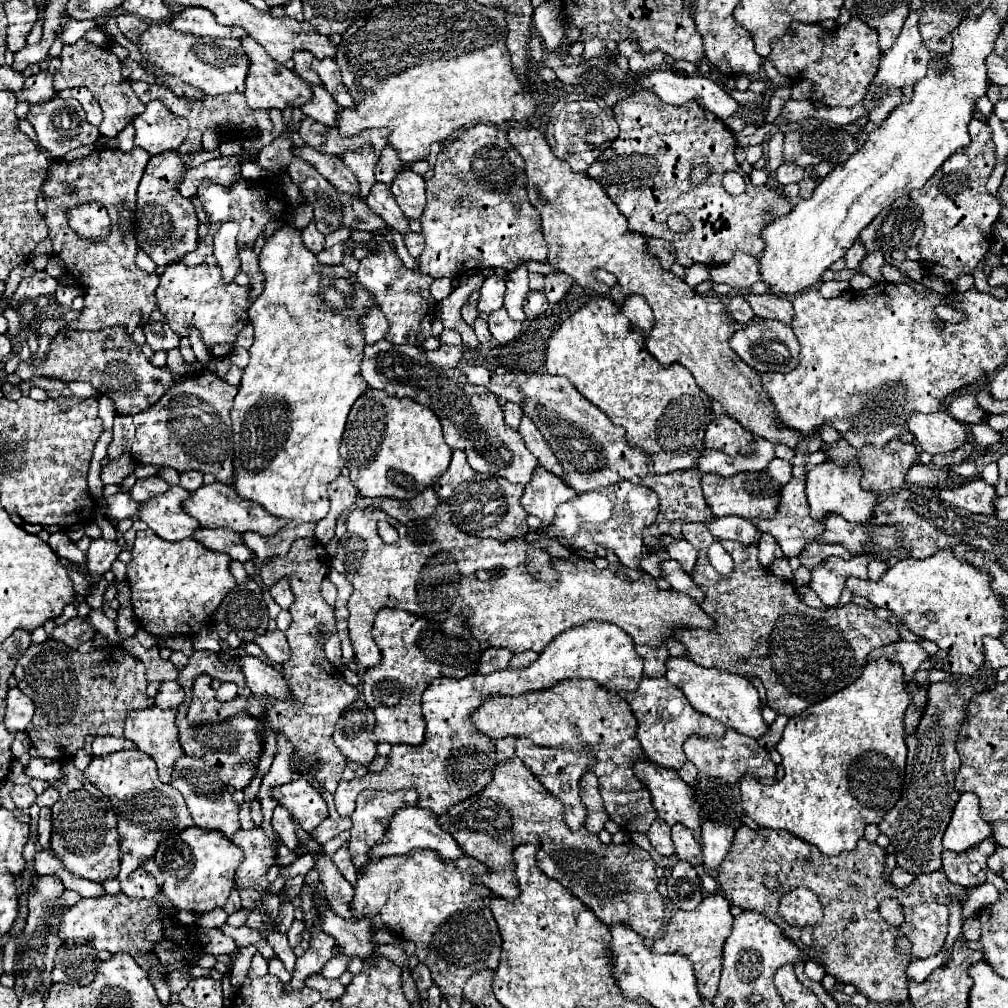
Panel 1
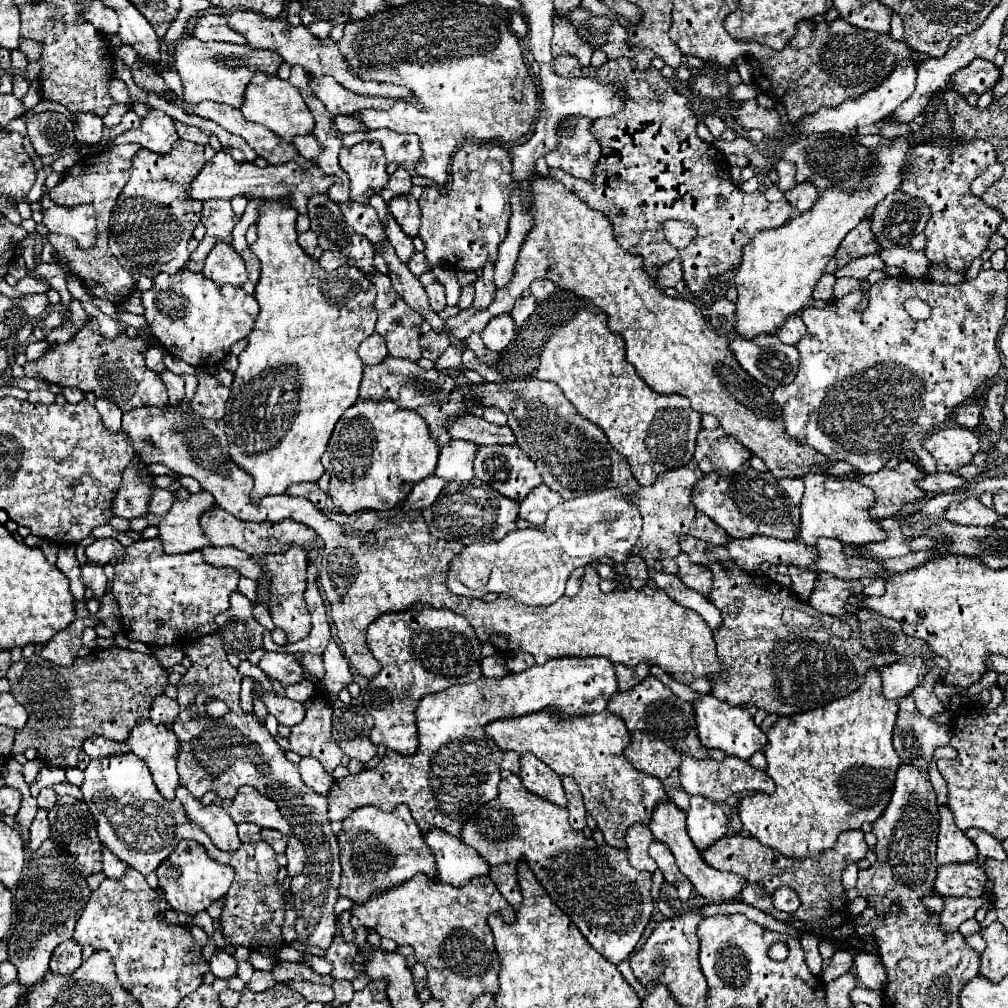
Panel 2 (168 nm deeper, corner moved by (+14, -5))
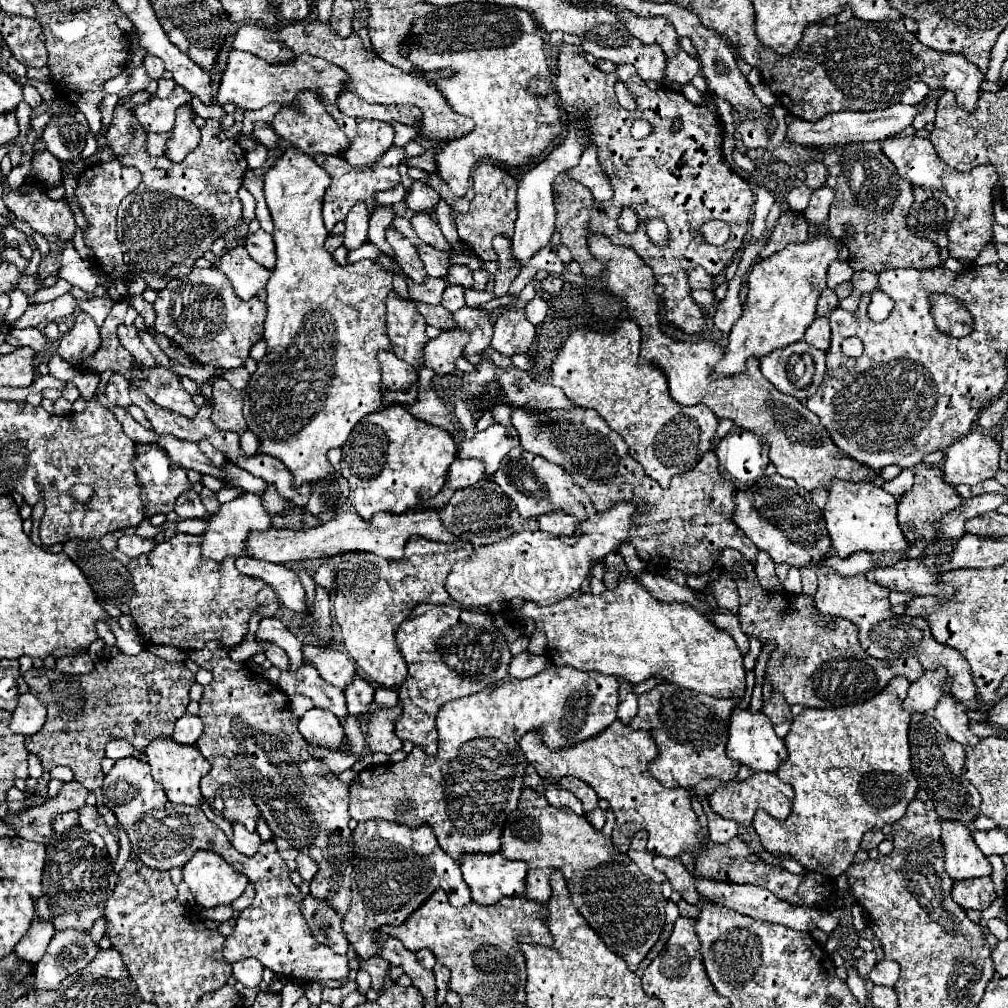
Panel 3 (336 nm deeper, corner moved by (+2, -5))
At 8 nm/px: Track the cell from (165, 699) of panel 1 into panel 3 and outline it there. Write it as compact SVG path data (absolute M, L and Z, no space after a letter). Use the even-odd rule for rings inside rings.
M185 713L177 723L175 723L175 731L173 731L173 741L181 743L181 745L195 745L197 739L203 733L203 723L199 717Z

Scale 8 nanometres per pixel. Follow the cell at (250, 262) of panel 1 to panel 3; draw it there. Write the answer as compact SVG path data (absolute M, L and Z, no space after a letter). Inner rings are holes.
M259 229L255 235L247 237L245 243L249 255L263 267L273 269L275 267L275 245L273 245L273 237L269 233L265 233L263 229Z

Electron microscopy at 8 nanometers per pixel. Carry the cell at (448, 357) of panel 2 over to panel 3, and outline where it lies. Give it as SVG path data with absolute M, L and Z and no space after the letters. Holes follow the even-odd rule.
M463 307L455 313L451 313L453 321L457 323L457 327L461 327L463 331L469 331L469 343L465 345L465 353L473 355L473 353L483 353L493 337L493 325L491 325L491 311L483 311L483 309L471 309L471 307Z

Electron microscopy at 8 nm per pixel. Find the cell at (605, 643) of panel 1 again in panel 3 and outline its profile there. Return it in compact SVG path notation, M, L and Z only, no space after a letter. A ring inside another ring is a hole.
M549 667L529 679L505 679L475 695L449 701L441 707L437 717L439 753L425 755L423 749L413 749L407 759L399 763L383 763L365 767L349 787L349 813L355 821L385 819L407 827L433 827L441 849L461 863L465 853L497 853L501 849L501 829L513 809L517 809L527 759L519 741L529 731L547 735L549 749L567 749L577 741L587 741L605 731L617 719L619 679L613 675L579 671L573 667Z

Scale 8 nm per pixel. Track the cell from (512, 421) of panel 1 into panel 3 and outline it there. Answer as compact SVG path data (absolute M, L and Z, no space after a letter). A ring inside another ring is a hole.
M499 403L499 405L495 405L493 409L491 409L491 415L493 415L493 419L497 421L497 423L501 423L501 425L509 425L511 423L511 413L509 413L509 405L507 403Z

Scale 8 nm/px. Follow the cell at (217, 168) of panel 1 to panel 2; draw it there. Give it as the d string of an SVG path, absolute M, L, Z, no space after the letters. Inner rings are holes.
M219 151L215 153L213 161L205 163L201 173L193 179L189 197L195 197L199 201L203 199L231 199L235 195L247 195L247 197L265 197L275 201L289 201L293 209L299 213L307 213L307 199L313 193L327 193L331 187L333 177L325 175L321 167L313 165L309 171L303 171L297 163L283 163L283 165L267 165L265 169L253 165L253 163L239 163L229 153Z

